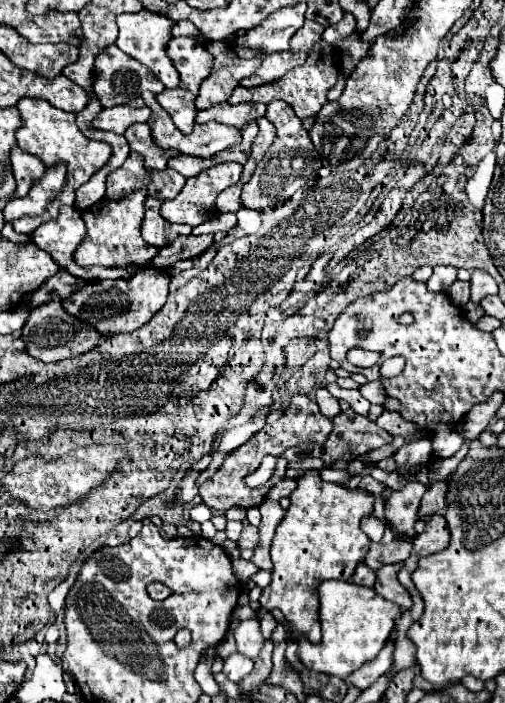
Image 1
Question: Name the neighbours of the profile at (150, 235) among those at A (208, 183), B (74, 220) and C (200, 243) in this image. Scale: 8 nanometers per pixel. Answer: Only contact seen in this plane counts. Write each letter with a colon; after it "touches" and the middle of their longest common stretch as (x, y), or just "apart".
A: touches (169, 221)
B: apart
C: touches (175, 239)

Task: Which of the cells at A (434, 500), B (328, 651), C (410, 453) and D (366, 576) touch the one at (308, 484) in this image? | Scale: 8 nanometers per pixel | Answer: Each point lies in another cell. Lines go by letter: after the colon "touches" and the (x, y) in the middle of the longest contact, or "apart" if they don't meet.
A: apart
B: touches (318, 611)
C: apart
D: touches (355, 570)

